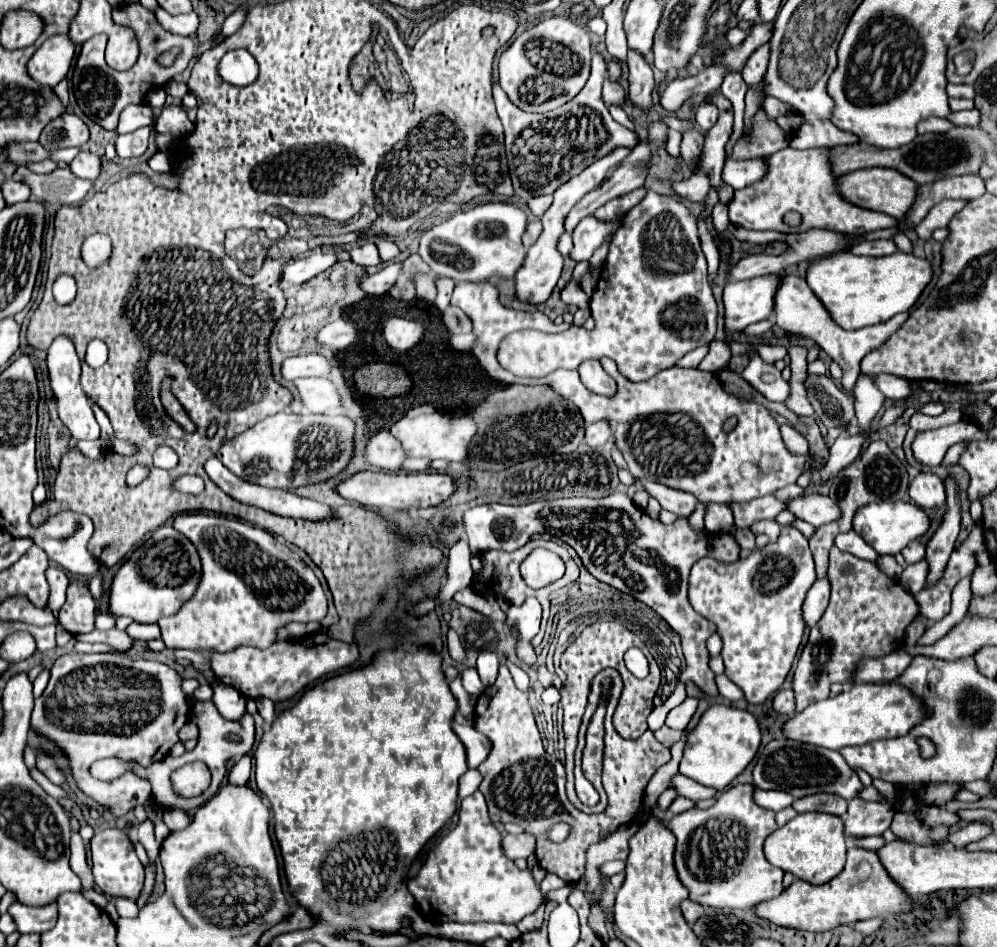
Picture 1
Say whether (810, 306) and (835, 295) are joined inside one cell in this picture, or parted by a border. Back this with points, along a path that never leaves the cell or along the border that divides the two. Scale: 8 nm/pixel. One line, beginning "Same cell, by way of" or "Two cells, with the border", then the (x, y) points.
Two cells, with the border (806, 279), (811, 291), (818, 296), (822, 301), (823, 307), (826, 307), (826, 310), (830, 313), (831, 319), (834, 319), (835, 323), (838, 324)

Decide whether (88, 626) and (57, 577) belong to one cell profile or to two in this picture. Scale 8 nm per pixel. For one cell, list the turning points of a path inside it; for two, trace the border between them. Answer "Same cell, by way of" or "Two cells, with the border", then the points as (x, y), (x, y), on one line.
Two cells, with the border (57, 615), (57, 613), (60, 611), (60, 608), (62, 608), (62, 606), (66, 603), (67, 589), (71, 584), (72, 578)

